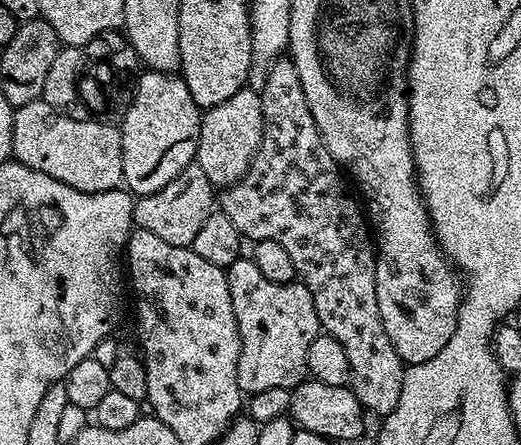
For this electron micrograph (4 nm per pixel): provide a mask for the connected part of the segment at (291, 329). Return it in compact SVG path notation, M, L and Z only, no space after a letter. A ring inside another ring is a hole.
M250 258L235 260L226 271L230 302L240 331L238 386L241 393L297 388L308 376L310 342L322 332L310 290L299 282L270 282Z

